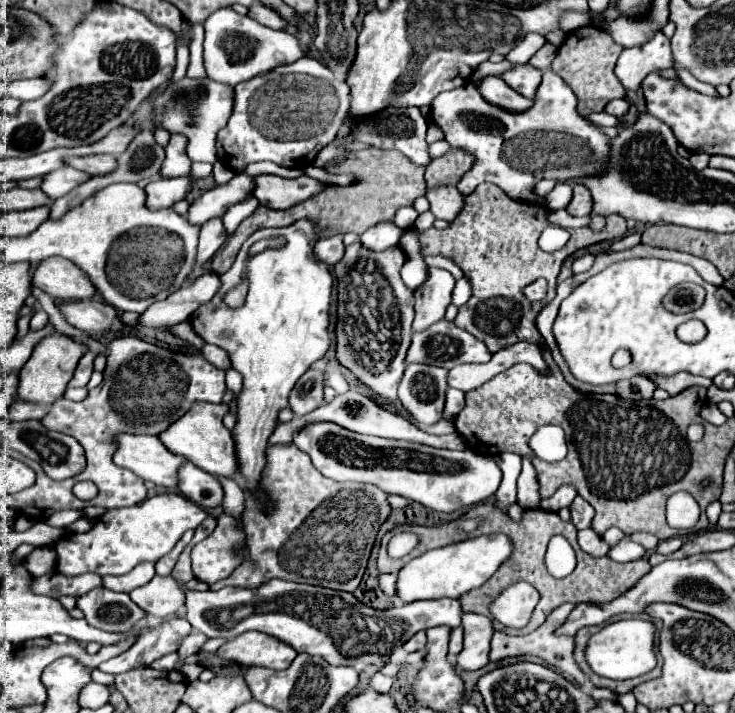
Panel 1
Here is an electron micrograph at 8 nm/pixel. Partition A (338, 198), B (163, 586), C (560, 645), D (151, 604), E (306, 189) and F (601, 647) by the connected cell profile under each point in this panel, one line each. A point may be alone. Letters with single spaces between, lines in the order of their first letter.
A
B D
C
E
F

